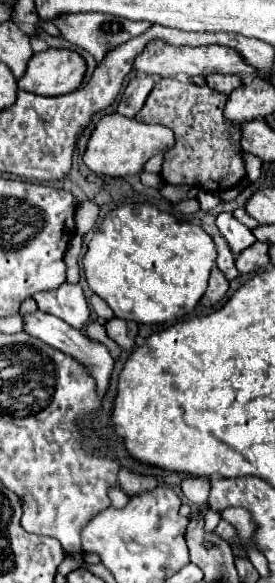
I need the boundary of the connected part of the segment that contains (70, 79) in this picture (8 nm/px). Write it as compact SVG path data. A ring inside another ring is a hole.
M46 49L32 55L18 87L36 95L58 97L76 91L84 73L86 61L80 53L70 49Z

